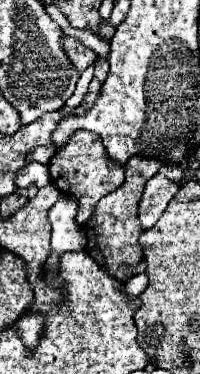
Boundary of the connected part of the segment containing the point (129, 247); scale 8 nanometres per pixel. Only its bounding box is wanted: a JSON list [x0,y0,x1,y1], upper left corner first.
[82,157,164,281]

